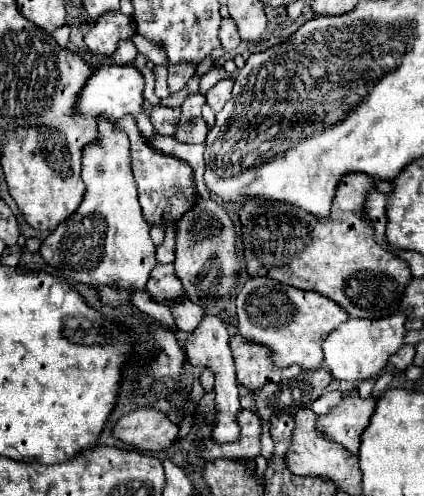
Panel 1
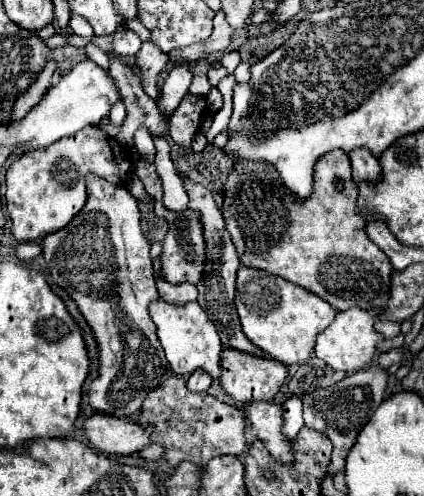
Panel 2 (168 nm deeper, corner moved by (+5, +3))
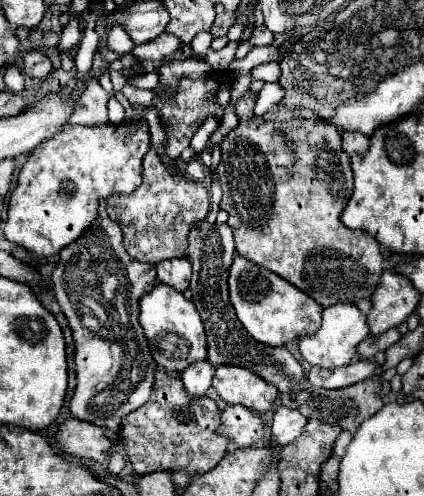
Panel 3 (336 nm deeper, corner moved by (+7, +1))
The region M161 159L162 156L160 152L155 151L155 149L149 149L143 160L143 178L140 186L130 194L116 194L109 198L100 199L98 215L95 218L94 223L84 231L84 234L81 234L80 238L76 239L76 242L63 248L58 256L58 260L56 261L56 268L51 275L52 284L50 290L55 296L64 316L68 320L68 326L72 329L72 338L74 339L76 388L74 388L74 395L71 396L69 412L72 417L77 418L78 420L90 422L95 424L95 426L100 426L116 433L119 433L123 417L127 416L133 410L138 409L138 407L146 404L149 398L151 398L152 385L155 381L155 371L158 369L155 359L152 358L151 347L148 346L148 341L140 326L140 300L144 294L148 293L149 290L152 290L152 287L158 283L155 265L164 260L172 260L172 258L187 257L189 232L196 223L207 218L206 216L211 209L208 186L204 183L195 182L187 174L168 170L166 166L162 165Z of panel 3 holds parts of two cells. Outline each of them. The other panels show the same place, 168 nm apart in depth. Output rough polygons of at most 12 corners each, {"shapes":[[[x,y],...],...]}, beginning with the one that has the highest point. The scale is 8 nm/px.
{"shapes":[[[149,149],[142,183],[105,198],[128,255],[187,257],[208,186]],[[99,201],[50,290],[74,339],[69,412],[119,433],[158,369],[155,265]]]}

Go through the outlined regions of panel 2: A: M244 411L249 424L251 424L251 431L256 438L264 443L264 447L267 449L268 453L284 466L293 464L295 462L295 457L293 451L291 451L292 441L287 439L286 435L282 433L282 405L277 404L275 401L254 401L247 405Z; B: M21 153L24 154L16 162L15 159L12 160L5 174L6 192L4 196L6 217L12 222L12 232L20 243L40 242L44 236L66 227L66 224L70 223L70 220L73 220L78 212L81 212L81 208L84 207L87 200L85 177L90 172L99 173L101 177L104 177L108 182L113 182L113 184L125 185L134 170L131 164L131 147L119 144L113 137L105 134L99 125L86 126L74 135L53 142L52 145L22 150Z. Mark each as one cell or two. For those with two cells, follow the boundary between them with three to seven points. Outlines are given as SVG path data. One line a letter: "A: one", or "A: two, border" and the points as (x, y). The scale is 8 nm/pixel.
A: one
B: one

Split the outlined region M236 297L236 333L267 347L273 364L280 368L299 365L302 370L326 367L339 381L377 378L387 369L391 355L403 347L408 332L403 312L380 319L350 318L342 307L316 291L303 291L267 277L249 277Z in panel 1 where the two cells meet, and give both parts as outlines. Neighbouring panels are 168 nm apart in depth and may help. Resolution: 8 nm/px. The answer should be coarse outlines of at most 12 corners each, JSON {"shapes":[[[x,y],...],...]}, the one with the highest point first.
{"shapes":[[[249,277],[236,333],[280,368],[325,367],[350,319],[316,291]],[[403,312],[347,319],[323,340],[339,381],[377,378],[403,347]]]}

